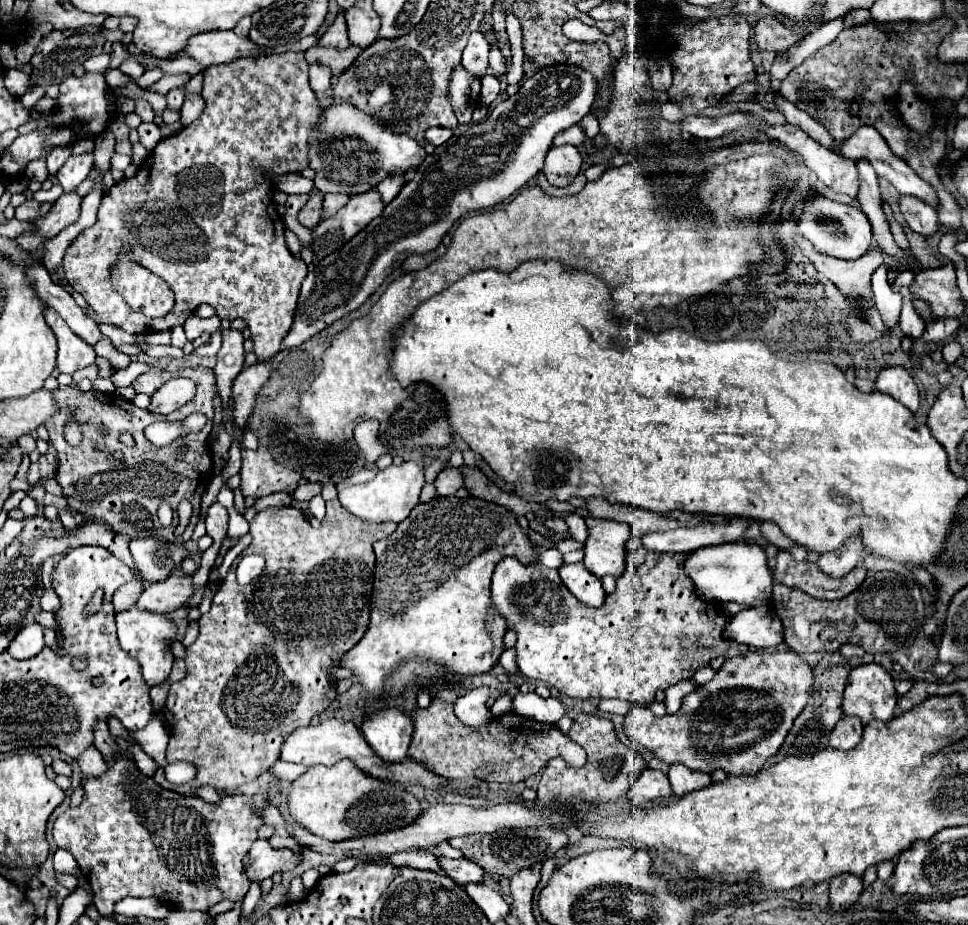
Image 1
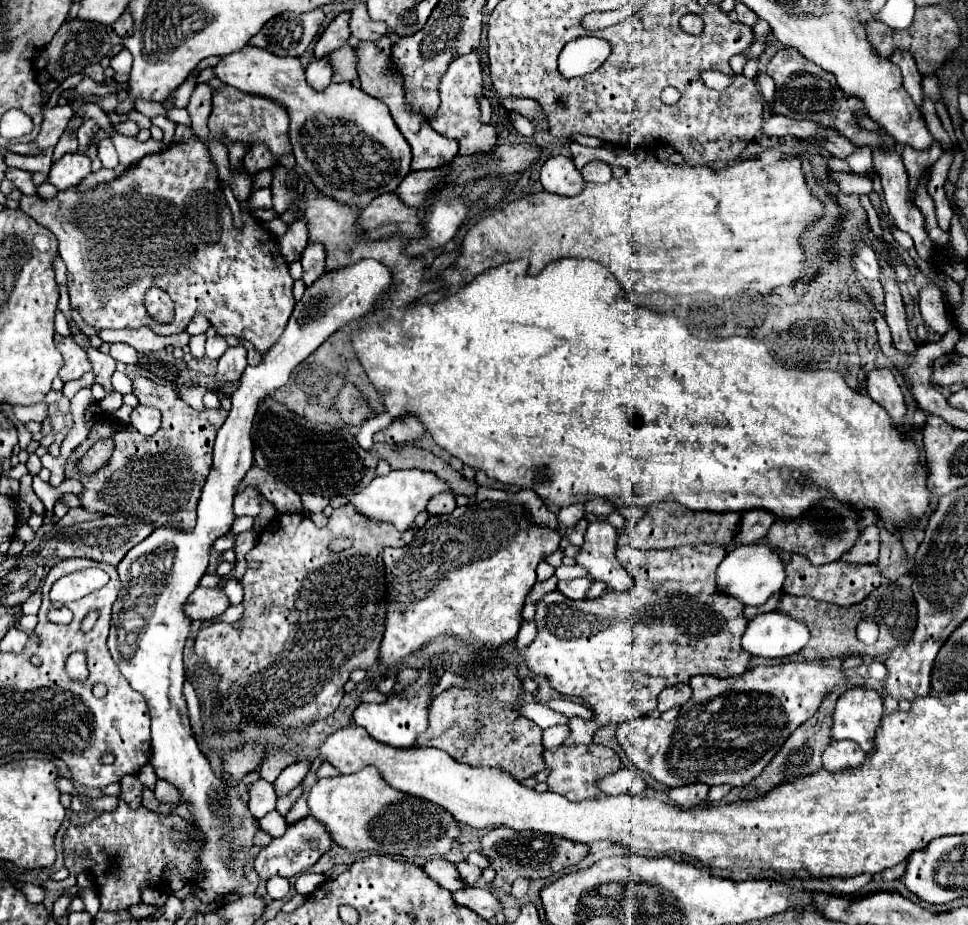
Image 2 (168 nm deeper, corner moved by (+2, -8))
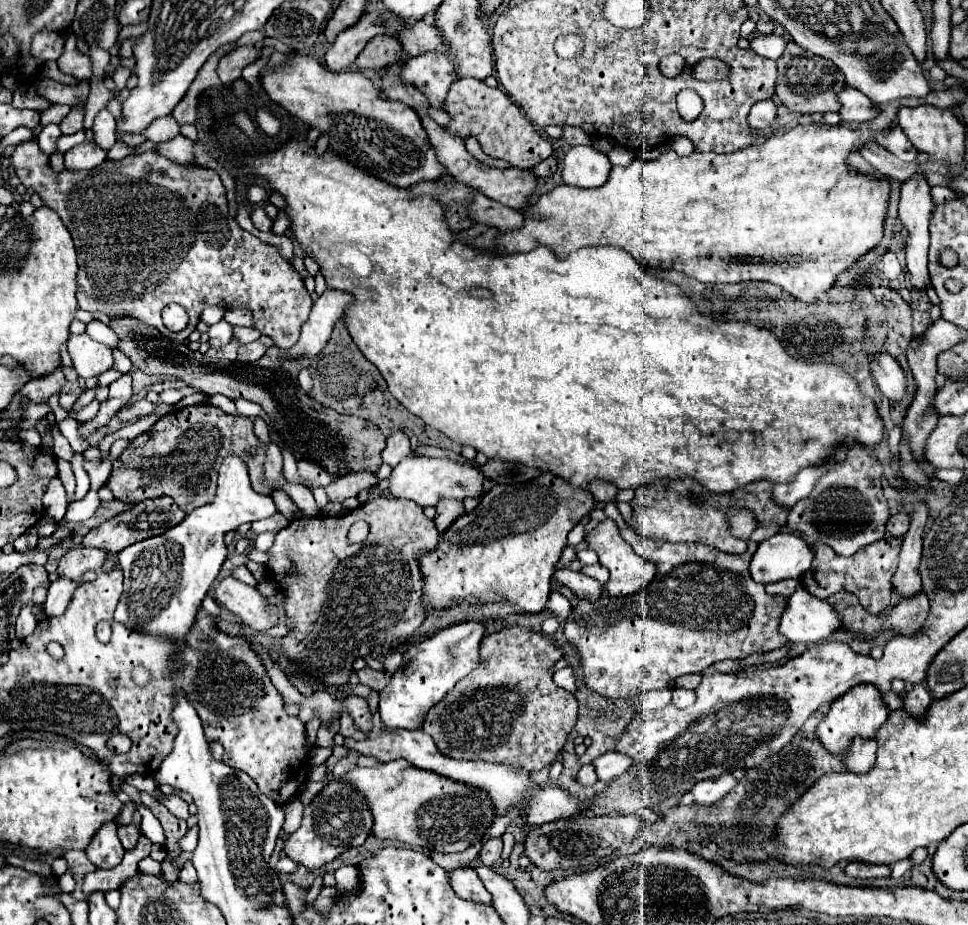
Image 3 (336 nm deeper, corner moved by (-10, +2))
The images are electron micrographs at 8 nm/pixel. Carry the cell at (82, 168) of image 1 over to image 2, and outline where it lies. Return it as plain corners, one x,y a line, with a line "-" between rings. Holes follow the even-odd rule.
64,154
52,164
48,182
52,182
60,192
76,188
90,174
90,158
82,154

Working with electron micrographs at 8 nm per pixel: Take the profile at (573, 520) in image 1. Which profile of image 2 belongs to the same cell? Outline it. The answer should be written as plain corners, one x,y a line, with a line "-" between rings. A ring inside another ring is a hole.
572,504
572,506
560,508
558,512
558,520
566,528
574,528
582,516
584,516
584,504

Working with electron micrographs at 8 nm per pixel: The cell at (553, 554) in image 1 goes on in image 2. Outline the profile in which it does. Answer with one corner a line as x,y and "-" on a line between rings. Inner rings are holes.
558,566
556,568
556,578
558,580
570,580
570,578
578,578
578,576
588,576
588,572
584,572
584,568
580,566

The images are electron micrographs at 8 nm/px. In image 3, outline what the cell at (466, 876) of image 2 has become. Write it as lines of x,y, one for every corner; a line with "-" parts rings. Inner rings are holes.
490,838
484,842
480,850
480,860
484,862
484,866
492,866
496,860
500,860
500,854
502,854
502,838

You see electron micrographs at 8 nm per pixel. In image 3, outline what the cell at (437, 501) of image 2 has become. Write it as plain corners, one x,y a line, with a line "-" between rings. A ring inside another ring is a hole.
440,500
436,504
436,516
434,516
434,524
438,532
446,532
448,526
462,514
464,514
464,506
460,500

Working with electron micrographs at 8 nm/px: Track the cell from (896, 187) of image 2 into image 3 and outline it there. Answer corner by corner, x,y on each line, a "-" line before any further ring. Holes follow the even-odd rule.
844,88
842,92
836,94
836,98
842,104
838,114
844,122
868,122
874,116
878,116
878,108
868,98
864,98
860,90

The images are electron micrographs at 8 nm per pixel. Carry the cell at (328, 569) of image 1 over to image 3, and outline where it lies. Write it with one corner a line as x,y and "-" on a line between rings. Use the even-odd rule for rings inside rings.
386,500
362,504
350,514
326,518
296,518
288,528
280,530
270,554
270,574
282,586
286,596
286,614
294,620
294,628
288,636
280,638
284,656
304,676
324,686
342,688
348,684
352,662
372,652
374,644
386,644
392,640
406,640
426,618
426,606
422,604
424,576
420,570
420,558
438,548
440,532
434,522
424,516
422,508
412,500
-
364,520
370,526
370,534
360,544
348,542
348,530
354,522

